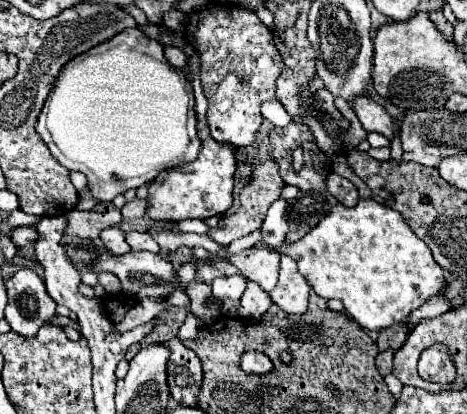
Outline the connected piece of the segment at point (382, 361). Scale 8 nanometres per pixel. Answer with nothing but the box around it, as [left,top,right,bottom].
[377,351,393,377]

